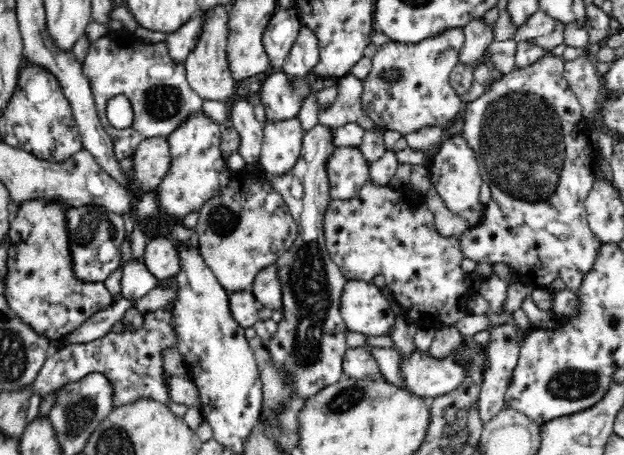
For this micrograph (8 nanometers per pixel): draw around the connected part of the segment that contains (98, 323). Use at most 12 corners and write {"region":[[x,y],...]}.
{"region":[[117,297],[109,309],[64,337],[49,340],[51,352],[107,335],[131,301]]}

